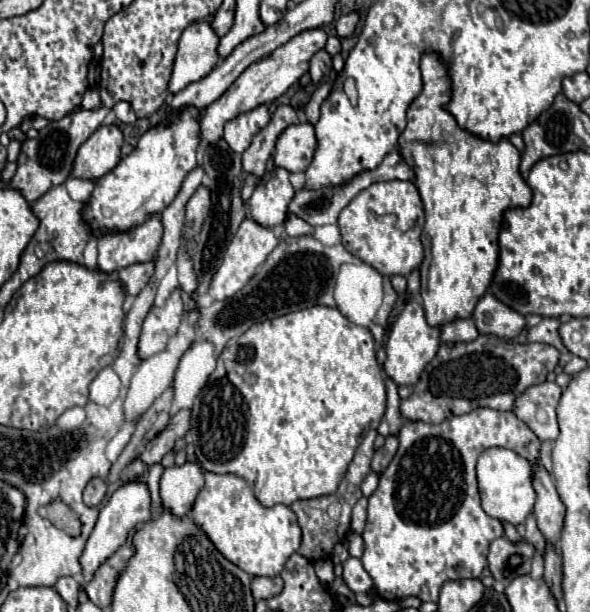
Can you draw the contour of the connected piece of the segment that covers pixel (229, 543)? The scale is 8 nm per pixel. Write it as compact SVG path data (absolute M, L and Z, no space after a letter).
M206 473L206 483L198 491L192 517L206 531L216 549L252 577L280 575L286 559L300 547L300 527L294 511L286 505L264 507L254 497L252 487L238 475Z

